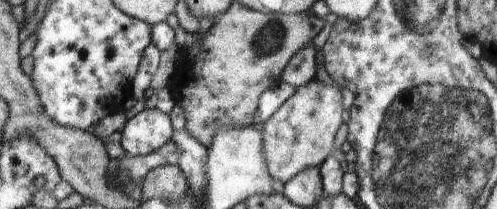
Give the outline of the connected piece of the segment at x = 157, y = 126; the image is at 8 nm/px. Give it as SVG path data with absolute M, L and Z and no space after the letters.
M145 108L126 121L121 145L130 156L144 156L160 150L173 132L169 115L157 108Z

